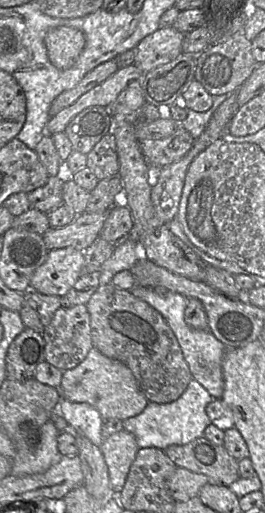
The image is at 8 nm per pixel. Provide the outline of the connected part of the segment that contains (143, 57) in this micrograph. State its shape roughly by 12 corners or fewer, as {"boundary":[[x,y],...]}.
{"boundary":[[159,28],[136,46],[143,72],[182,53],[185,34]]}

